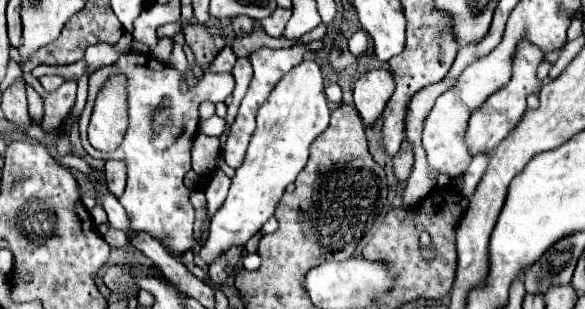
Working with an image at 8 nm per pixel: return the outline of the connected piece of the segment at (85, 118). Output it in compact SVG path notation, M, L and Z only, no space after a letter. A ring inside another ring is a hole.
M128 52L120 56L114 64L104 66L96 70L90 76L90 88L88 88L88 102L84 112L80 114L80 138L82 146L92 158L111 160L124 159L128 164L128 184L124 194L120 196L120 204L124 206L128 218L130 218L130 232L124 234L124 230L118 230L108 224L108 230L104 234L104 240L112 248L124 248L132 246L132 238L140 232L150 234L158 242L168 248L168 252L176 258L182 258L184 252L188 252L194 246L194 206L190 204L190 190L184 186L184 176L190 170L190 146L192 138L198 132L198 106L204 100L212 102L224 102L226 96L234 92L234 76L232 74L214 74L206 72L202 80L196 80L192 72L186 72L186 80L190 84L190 90L182 94L178 90L180 72L176 72L172 66L158 62L156 58L148 54L136 54ZM124 74L126 76L126 92L128 92L128 130L124 136L124 144L118 146L114 152L100 152L90 146L88 142L88 122L94 108L94 100L98 96L98 90L108 80L108 76Z

